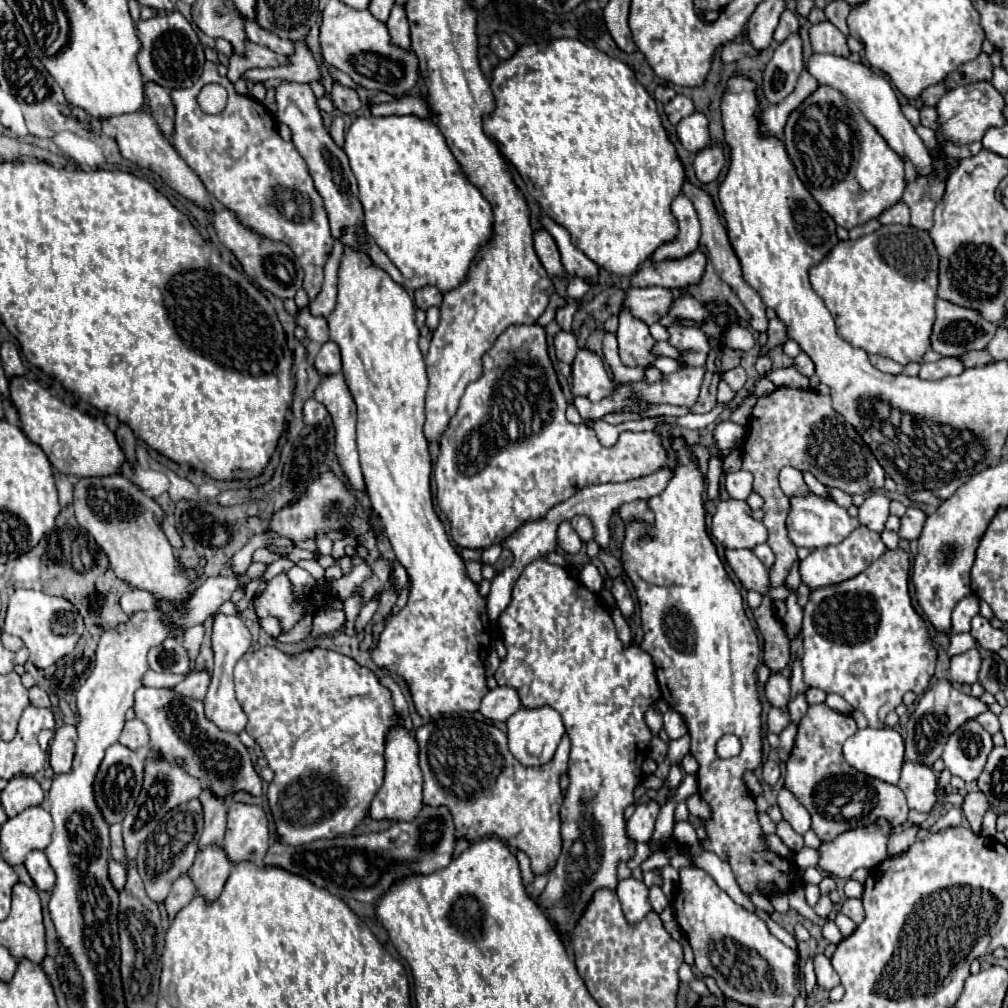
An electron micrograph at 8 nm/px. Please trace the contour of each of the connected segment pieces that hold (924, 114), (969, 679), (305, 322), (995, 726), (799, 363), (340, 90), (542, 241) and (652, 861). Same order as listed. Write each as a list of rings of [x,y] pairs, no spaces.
[[[920,107],[920,123],[930,129],[938,129],[938,115],[934,107]]]
[[[970,649],[968,653],[956,655],[950,661],[950,677],[952,683],[976,683],[980,671],[980,655],[976,649]]]
[[[302,309],[296,317],[296,323],[306,331],[306,335],[316,341],[316,343],[326,343],[328,341],[328,323],[324,317],[312,317],[308,309]]]
[[[986,711],[986,713],[982,713],[982,715],[978,715],[976,717],[976,721],[988,731],[988,733],[996,733],[996,731],[1000,731],[1000,723],[998,723],[998,717],[992,713],[992,711]]]
[[[800,353],[800,355],[794,359],[794,367],[796,367],[802,375],[806,375],[806,377],[812,377],[812,375],[814,375],[814,363],[812,363],[812,359],[810,359],[806,353]]]
[[[334,83],[332,87],[332,101],[334,101],[334,107],[340,111],[340,113],[356,113],[362,109],[362,103],[358,99],[358,93],[350,87],[342,87],[338,83]]]
[[[538,229],[536,235],[534,235],[534,249],[544,265],[544,269],[548,271],[550,277],[556,277],[556,275],[562,275],[564,273],[564,267],[560,263],[560,253],[558,253],[558,247],[554,243],[554,239],[544,231],[544,229]]]
[[[652,854],[641,864],[641,868],[645,868],[645,870],[651,870],[654,868],[661,869],[662,867],[658,866],[664,866],[667,864],[674,867],[674,859],[664,859],[664,854]]]

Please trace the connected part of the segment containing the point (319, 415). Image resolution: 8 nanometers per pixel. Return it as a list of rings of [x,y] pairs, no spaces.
[[[308,399],[304,403],[304,423],[306,425],[314,425],[314,423],[320,423],[324,417],[326,417],[326,407],[322,403],[318,403],[316,399]]]

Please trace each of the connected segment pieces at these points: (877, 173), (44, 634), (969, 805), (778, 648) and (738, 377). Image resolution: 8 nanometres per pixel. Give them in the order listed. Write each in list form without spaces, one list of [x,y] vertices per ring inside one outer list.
[[[818,87],[816,93],[812,93],[800,107],[790,113],[784,127],[784,145],[800,181],[806,185],[818,205],[836,221],[836,225],[844,229],[852,229],[870,219],[876,219],[884,209],[898,203],[904,193],[906,179],[902,157],[890,149],[890,145],[868,123],[858,107],[832,87]]]
[[[16,589],[8,603],[4,631],[10,635],[18,635],[30,651],[30,661],[38,669],[46,669],[54,665],[60,657],[72,653],[84,631],[84,621],[78,609],[64,597],[52,597],[42,591]]]
[[[980,791],[964,795],[962,811],[964,811],[964,815],[966,815],[966,819],[976,835],[980,835],[980,825],[982,825],[982,817],[984,817],[986,809],[988,809],[988,799]]]
[[[764,595],[760,607],[754,611],[754,619],[764,637],[764,665],[774,671],[782,671],[790,665],[790,641],[784,633],[782,621],[774,617],[772,599]]]
[[[736,367],[736,369],[730,369],[730,371],[722,373],[722,379],[730,385],[730,389],[732,389],[734,393],[738,393],[738,391],[742,391],[742,389],[744,389],[746,373],[744,373],[744,369],[742,369],[742,367]]]

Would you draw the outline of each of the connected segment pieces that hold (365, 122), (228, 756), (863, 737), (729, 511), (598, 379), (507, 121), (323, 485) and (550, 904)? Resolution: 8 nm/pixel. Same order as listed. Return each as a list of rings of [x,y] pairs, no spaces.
[[[414,115],[356,117],[346,133],[344,153],[348,153],[352,173],[358,181],[358,199],[364,209],[366,233],[404,275],[406,289],[432,285],[446,293],[458,287],[458,283],[466,279],[466,271],[470,269],[474,255],[478,255],[478,247],[490,239],[494,219],[490,203],[466,179],[438,125],[432,119]]]
[[[142,687],[136,691],[134,713],[150,729],[150,745],[160,749],[162,755],[182,761],[182,769],[196,777],[202,789],[214,791],[224,803],[236,791],[246,791],[254,797],[262,795],[262,779],[254,771],[248,749],[236,733],[226,733],[206,719],[202,701],[180,697],[174,691]]]
[[[860,729],[844,743],[844,759],[860,773],[896,785],[904,763],[904,739],[896,729]]]
[[[736,499],[718,501],[716,513],[712,515],[710,533],[726,549],[752,549],[768,539],[768,531],[762,521],[752,519],[752,509],[748,503]]]
[[[580,349],[572,363],[572,393],[578,397],[586,397],[592,403],[598,403],[606,395],[612,393],[614,383],[608,377],[602,359],[590,349]]]
[[[562,37],[562,39],[554,39],[548,45],[520,45],[518,51],[510,59],[500,61],[500,65],[496,65],[492,69],[490,89],[492,89],[496,107],[494,107],[494,111],[490,115],[482,117],[482,127],[484,127],[486,137],[492,143],[496,143],[496,147],[506,157],[506,161],[512,163],[512,167],[520,175],[522,183],[526,185],[526,193],[538,201],[538,205],[542,207],[544,213],[548,213],[550,219],[554,219],[558,225],[562,225],[564,229],[570,231],[570,235],[574,239],[574,245],[588,259],[592,259],[598,267],[602,267],[606,271],[612,271],[616,275],[634,275],[638,271],[638,267],[662,243],[668,243],[670,239],[676,237],[678,225],[676,225],[676,219],[674,219],[674,215],[670,211],[670,203],[674,201],[674,197],[680,195],[680,189],[682,189],[682,183],[684,183],[684,167],[682,167],[682,161],[678,159],[676,147],[668,139],[668,131],[662,125],[662,119],[660,119],[660,115],[656,111],[654,99],[636,81],[634,71],[626,63],[622,63],[622,61],[618,61],[614,57],[608,57],[606,53],[598,51],[596,47],[584,45],[578,39]]]
[[[332,471],[322,473],[314,483],[308,485],[308,489],[304,491],[304,495],[284,507],[280,513],[274,515],[272,519],[272,531],[292,539],[300,549],[308,549],[308,551],[316,551],[316,537],[324,535],[328,531],[338,531],[342,527],[346,527],[346,515],[350,511],[350,507],[354,505],[354,495],[350,489],[346,489]]]
[[[536,559],[522,571],[512,589],[510,605],[498,617],[498,627],[506,645],[506,657],[500,659],[500,667],[494,675],[498,685],[514,687],[520,695],[522,707],[556,709],[572,741],[568,761],[570,785],[560,807],[562,853],[550,871],[546,889],[542,891],[542,905],[548,907],[548,917],[556,923],[556,931],[566,935],[568,941],[594,891],[600,887],[616,889],[616,865],[622,859],[628,861],[636,849],[626,837],[624,809],[634,803],[632,793],[642,779],[642,763],[652,739],[652,733],[644,723],[644,713],[652,701],[660,699],[656,669],[652,657],[638,645],[624,649],[612,615],[596,593],[588,591],[578,579],[574,579],[566,567],[550,565],[544,559]]]

